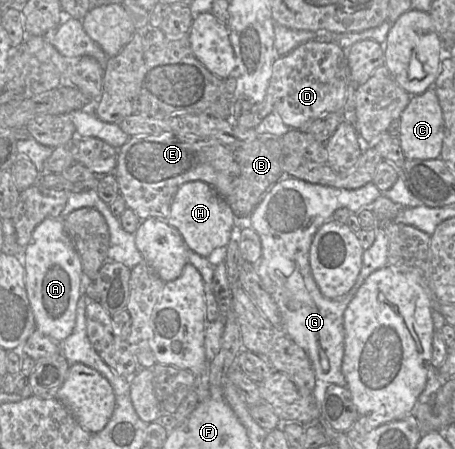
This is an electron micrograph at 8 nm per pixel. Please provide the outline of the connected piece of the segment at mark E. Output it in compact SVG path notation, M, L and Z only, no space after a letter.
M168 131L130 136L118 149L113 174L127 207L141 221L149 217L167 220L172 199L182 184L202 181L212 186L218 194L219 191L228 192L228 186L239 175L239 165L233 156L233 150L217 140Z

